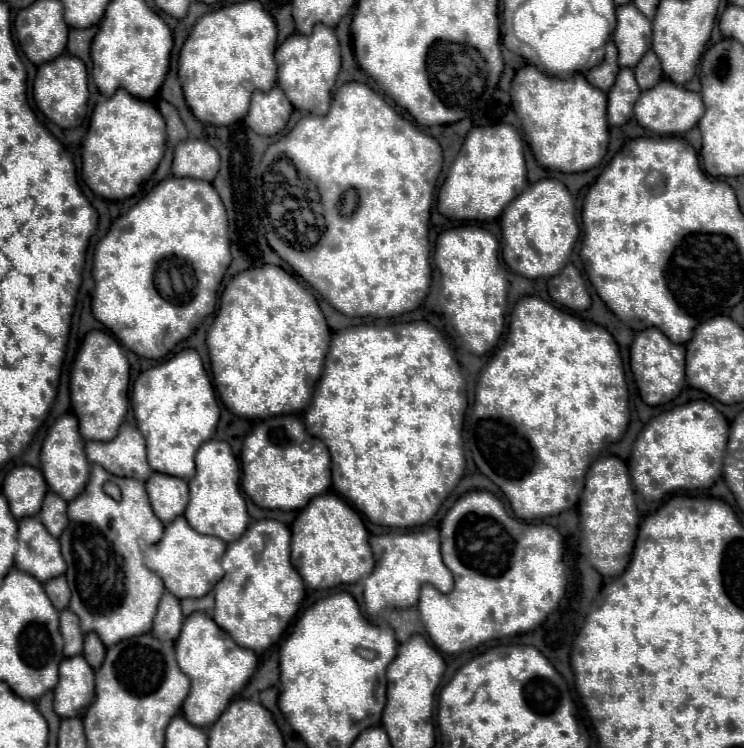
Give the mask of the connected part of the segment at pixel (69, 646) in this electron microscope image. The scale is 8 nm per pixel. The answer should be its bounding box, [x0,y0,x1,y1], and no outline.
[60,610,84,656]

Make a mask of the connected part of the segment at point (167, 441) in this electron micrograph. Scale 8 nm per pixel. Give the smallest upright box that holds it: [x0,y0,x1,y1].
[132,348,220,480]

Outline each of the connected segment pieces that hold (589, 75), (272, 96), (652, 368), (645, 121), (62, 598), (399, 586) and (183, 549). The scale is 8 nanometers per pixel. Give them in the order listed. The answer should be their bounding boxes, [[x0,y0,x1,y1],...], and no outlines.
[[586,40,620,92],[244,86,292,136],[630,328,684,406],[634,80,704,134],[44,576,70,610],[364,527,454,616],[142,516,228,600]]

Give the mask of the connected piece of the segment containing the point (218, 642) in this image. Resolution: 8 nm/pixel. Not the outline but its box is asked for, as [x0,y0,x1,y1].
[176,612,258,728]

